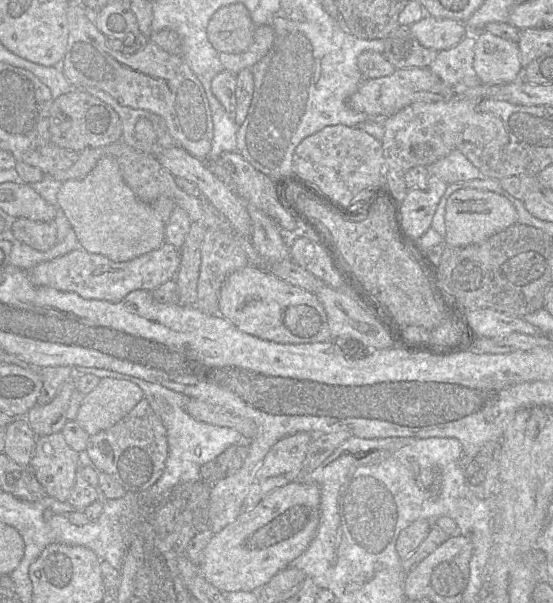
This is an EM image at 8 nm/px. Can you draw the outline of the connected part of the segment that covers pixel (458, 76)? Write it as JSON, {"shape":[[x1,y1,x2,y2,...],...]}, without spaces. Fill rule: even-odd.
{"shape":[[466,35,454,47,438,51,429,69,448,85,478,86,481,81,473,68,474,46,475,35]]}

